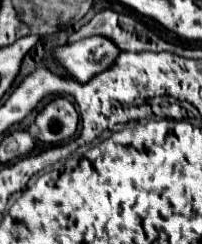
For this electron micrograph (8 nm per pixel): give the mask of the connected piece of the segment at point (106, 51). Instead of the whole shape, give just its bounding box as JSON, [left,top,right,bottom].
[47,35,121,83]

